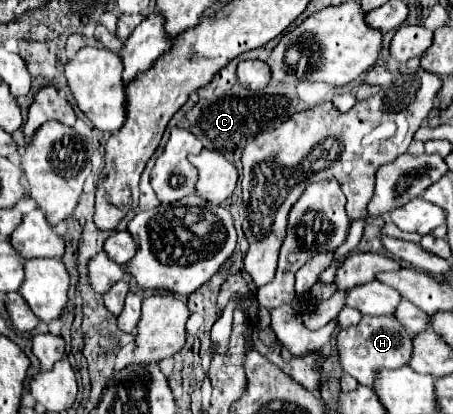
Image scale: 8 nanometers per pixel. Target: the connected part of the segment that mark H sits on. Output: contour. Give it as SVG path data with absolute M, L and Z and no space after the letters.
M363 316L357 326L339 332L337 348L343 370L357 378L359 384L373 386L377 372L409 364L409 356L413 354L413 334L409 334L407 328L401 328L401 322L397 322L395 316Z

